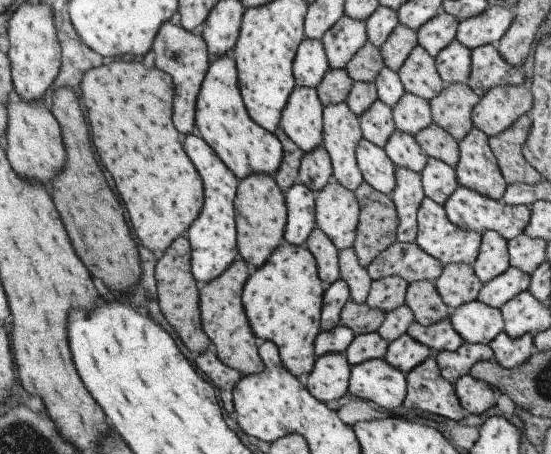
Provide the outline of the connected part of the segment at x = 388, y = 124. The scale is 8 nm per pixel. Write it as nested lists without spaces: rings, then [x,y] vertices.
[[[378,98],[359,116],[359,121],[363,137],[379,147],[387,143],[388,137],[396,129],[391,106]]]

